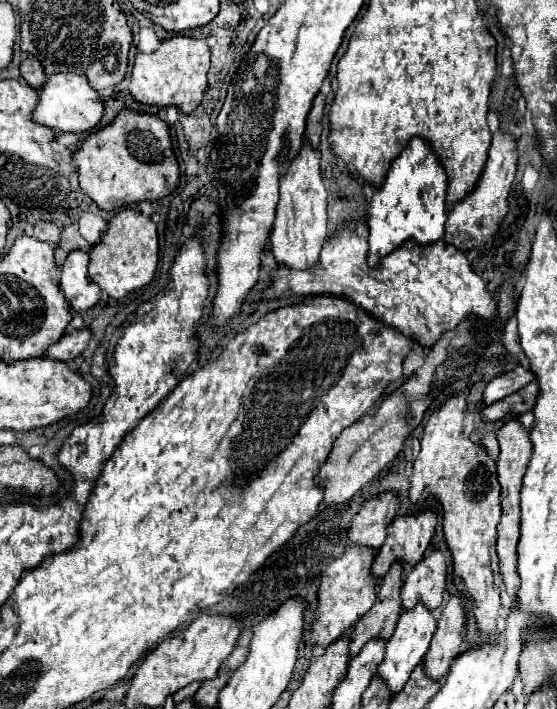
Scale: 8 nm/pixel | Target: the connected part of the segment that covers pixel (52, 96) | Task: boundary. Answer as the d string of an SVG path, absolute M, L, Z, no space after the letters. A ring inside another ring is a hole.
M54 74L38 90L38 108L34 108L34 122L56 132L86 132L102 118L102 96L80 74Z

